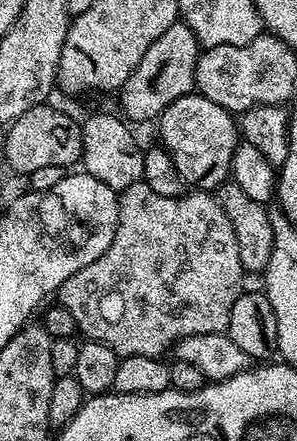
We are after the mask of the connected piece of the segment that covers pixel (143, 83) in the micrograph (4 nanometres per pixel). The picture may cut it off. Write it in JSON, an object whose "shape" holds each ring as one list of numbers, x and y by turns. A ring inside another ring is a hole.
{"shape":[[178,20,147,48,143,60,135,64,135,72,127,76,127,80,121,85,119,97,121,97,120,113,124,115,130,123,149,122,160,118,161,113,179,96,187,96,195,90,194,65,199,53,199,43,195,32,185,22]]}

